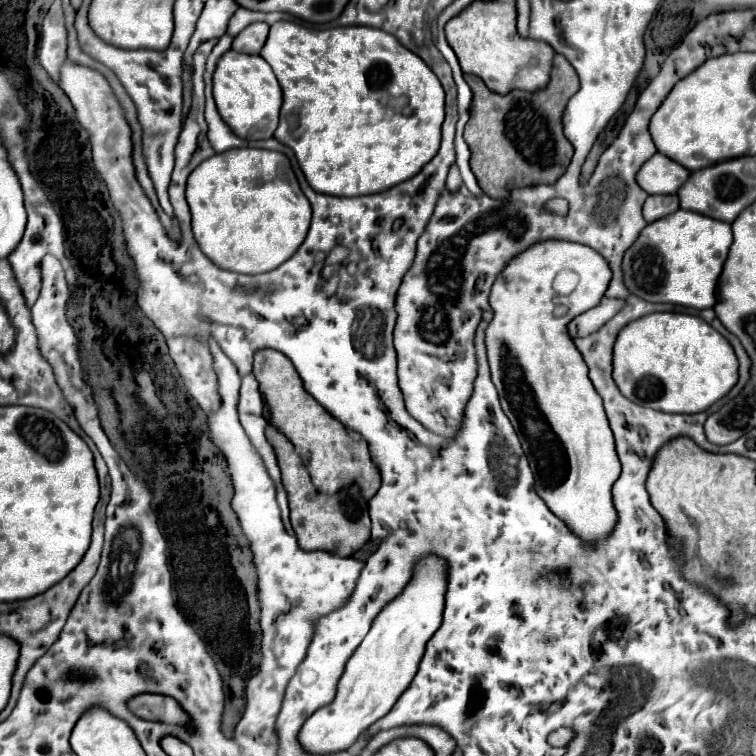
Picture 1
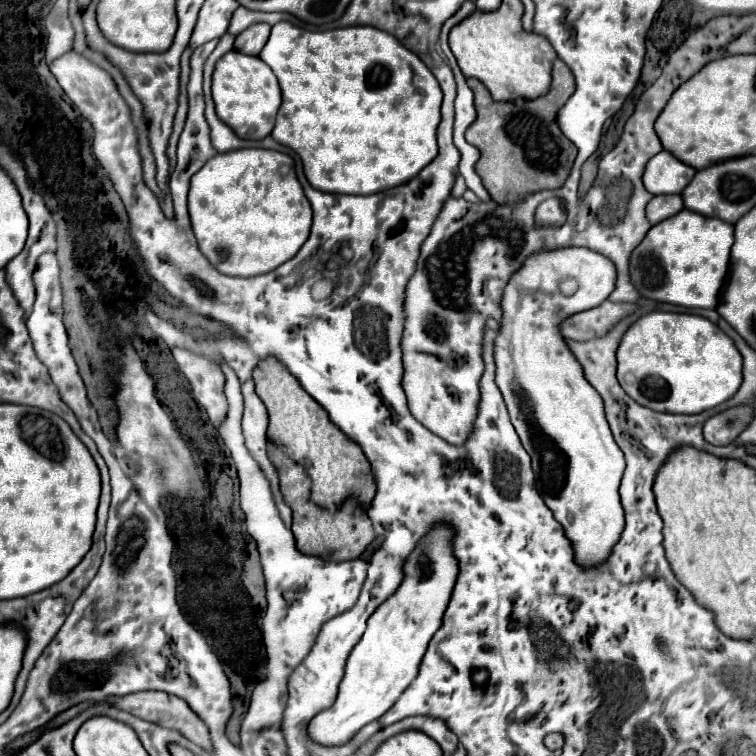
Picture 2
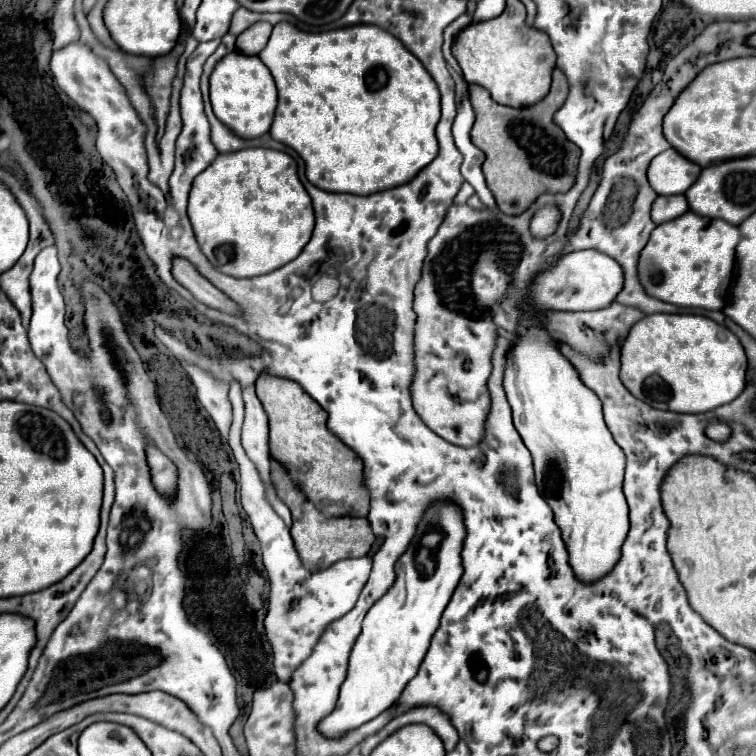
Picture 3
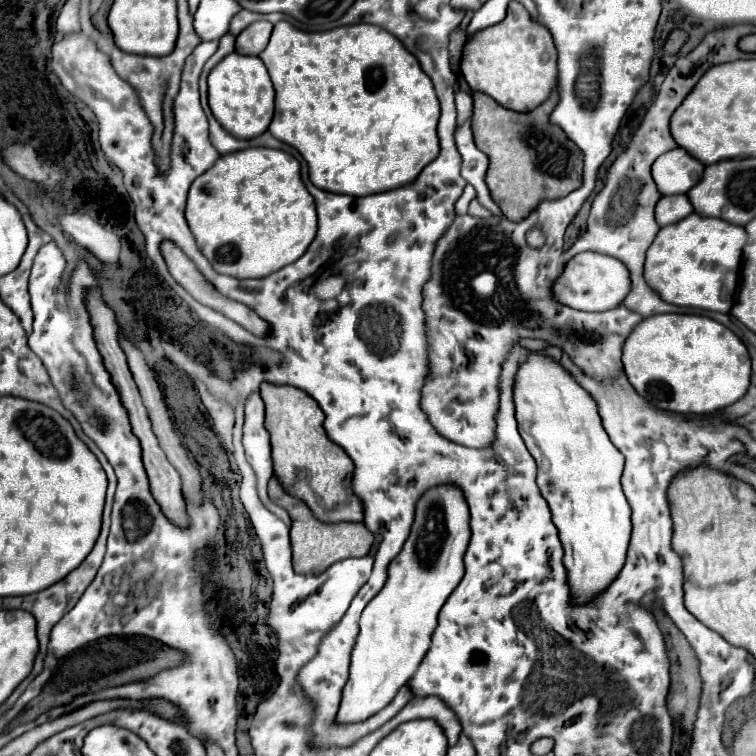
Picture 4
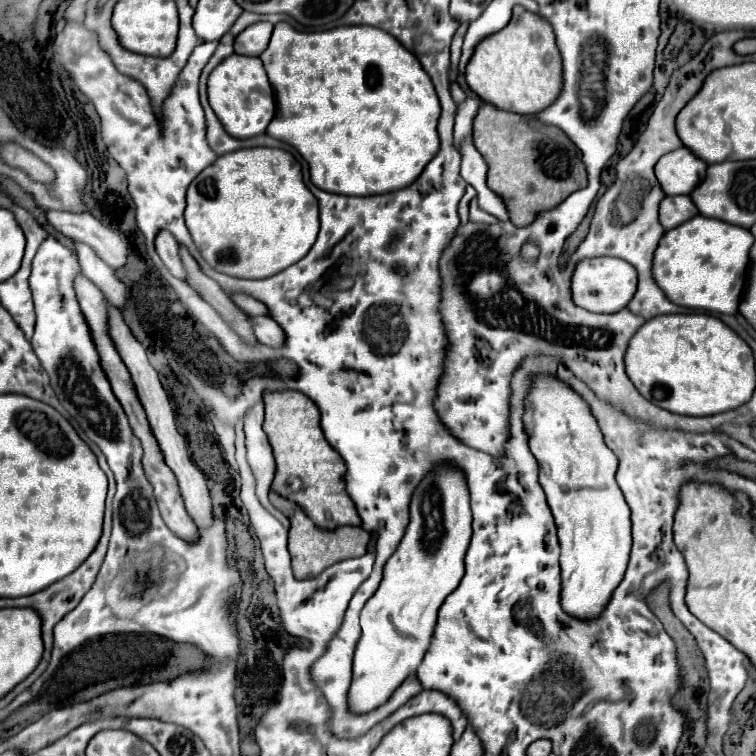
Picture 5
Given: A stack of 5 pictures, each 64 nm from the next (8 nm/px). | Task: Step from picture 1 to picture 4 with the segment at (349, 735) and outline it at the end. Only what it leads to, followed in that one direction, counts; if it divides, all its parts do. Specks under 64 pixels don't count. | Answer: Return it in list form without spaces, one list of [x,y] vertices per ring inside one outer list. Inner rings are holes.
[[[442,484],[428,488],[416,502],[416,518],[408,540],[404,542],[400,554],[388,566],[388,580],[380,594],[376,594],[362,612],[360,634],[352,650],[350,680],[344,686],[342,704],[338,712],[338,722],[362,722],[382,710],[396,692],[414,676],[418,664],[430,646],[430,636],[438,624],[438,612],[446,598],[460,584],[464,576],[464,552],[470,540],[470,510],[460,488],[452,484]]]

